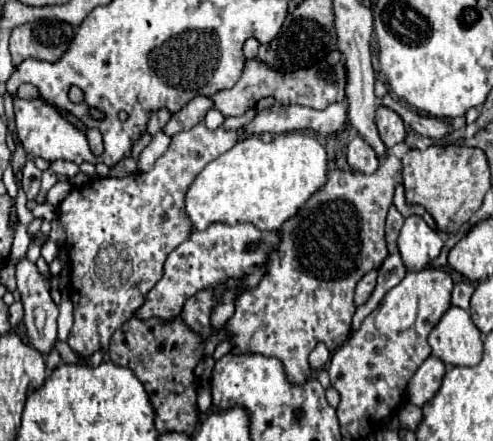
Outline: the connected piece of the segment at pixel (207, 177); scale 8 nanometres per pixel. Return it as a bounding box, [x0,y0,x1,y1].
[185,133,327,231]

